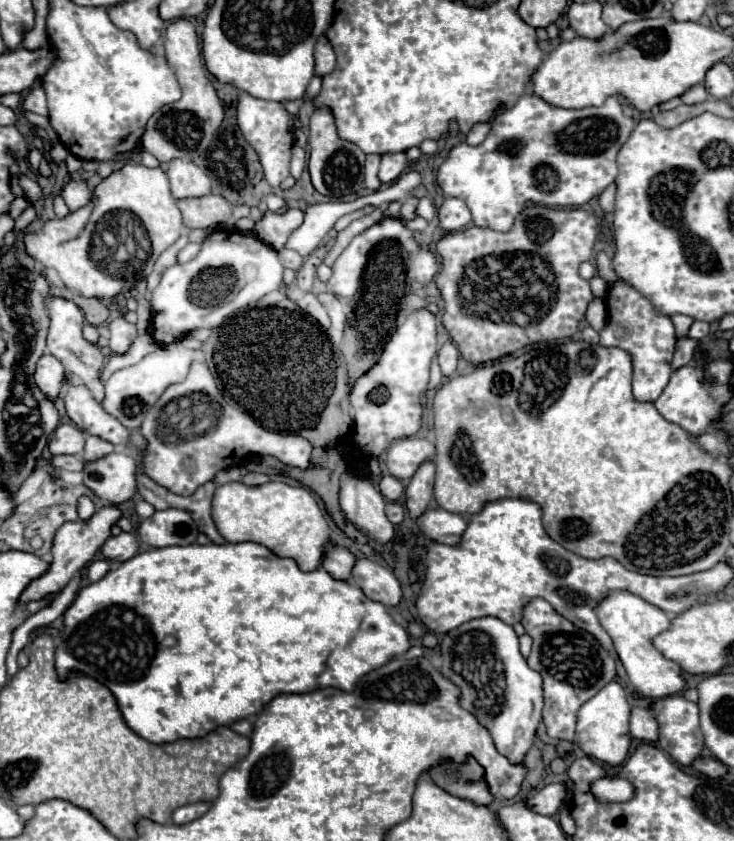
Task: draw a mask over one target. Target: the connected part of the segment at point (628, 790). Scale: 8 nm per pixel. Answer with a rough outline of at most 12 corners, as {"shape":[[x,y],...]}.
{"shape":[[597,779],[591,791],[601,801],[627,801],[633,787],[627,779]]}

